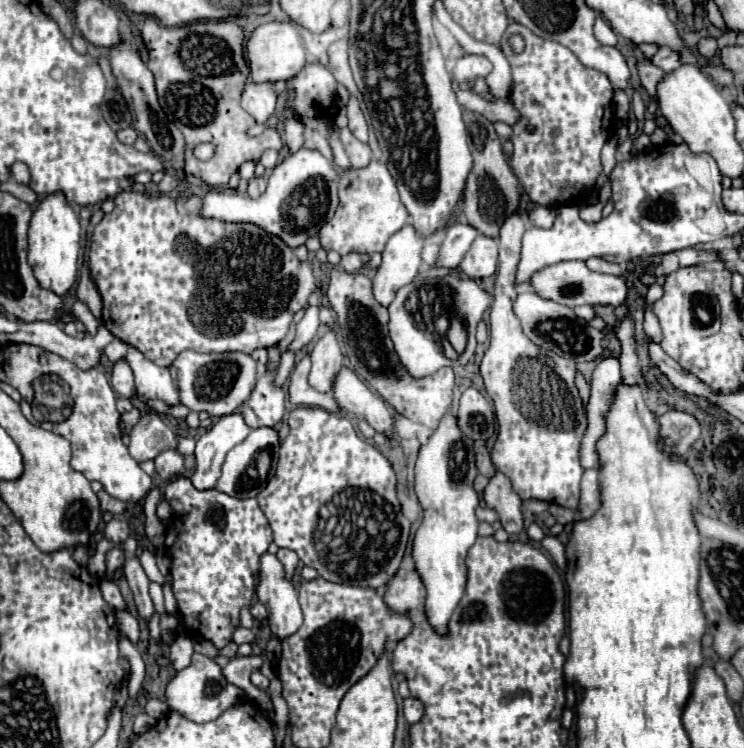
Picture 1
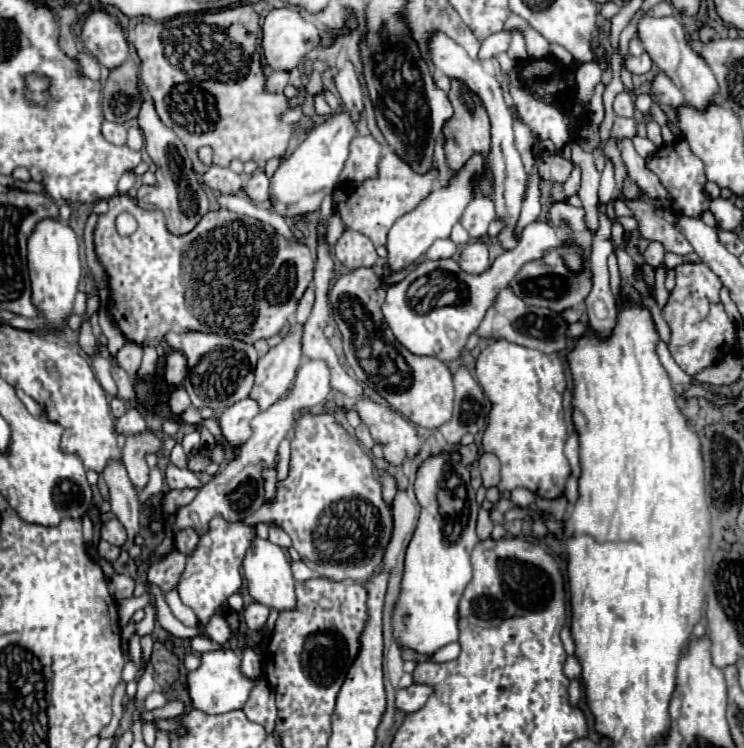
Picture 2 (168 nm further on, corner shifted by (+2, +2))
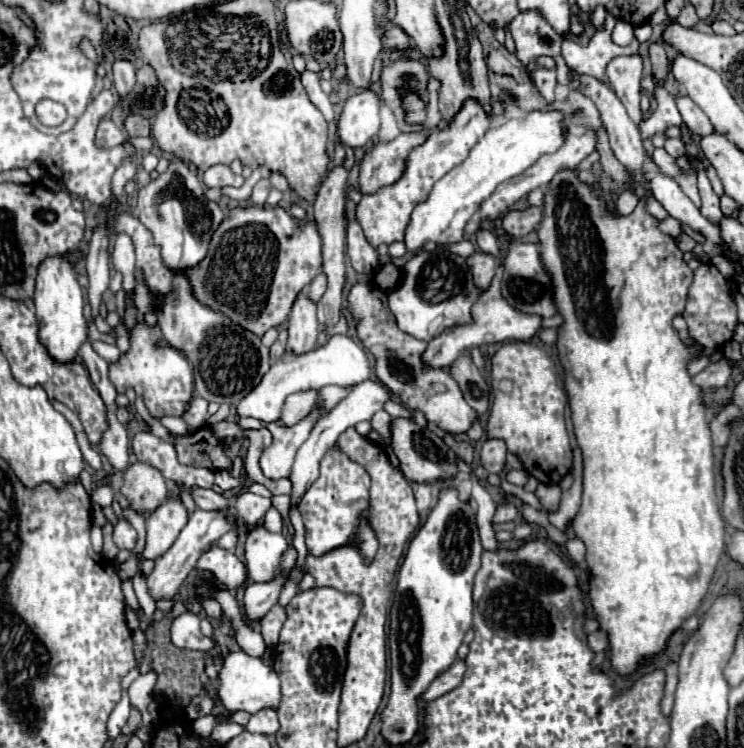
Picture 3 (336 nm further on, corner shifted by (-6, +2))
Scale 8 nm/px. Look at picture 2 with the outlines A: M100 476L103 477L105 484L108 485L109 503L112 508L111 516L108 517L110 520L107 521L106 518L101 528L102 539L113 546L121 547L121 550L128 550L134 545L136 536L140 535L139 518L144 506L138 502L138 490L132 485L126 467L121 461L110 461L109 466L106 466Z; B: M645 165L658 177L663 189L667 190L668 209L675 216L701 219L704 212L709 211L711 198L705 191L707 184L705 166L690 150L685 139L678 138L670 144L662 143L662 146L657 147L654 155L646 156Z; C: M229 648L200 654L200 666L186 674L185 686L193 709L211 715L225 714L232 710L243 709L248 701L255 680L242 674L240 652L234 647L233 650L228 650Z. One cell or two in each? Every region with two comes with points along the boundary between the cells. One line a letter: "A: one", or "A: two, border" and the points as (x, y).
A: two, border (111, 516), (125, 529), (126, 539), (121, 547)
B: one
C: one

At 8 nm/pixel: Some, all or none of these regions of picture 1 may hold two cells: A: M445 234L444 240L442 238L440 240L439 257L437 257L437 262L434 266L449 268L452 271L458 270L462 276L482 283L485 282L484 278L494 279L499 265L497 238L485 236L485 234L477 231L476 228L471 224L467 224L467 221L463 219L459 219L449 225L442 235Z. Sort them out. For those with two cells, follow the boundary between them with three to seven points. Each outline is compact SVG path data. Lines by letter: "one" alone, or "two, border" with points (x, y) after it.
A: two, border (480, 232), (465, 252), (457, 267), (458, 269)

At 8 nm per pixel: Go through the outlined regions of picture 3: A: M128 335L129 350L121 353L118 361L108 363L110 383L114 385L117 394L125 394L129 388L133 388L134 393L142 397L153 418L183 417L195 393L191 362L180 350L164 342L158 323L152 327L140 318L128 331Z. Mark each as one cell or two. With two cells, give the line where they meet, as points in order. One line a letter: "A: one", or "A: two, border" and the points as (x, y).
A: one

